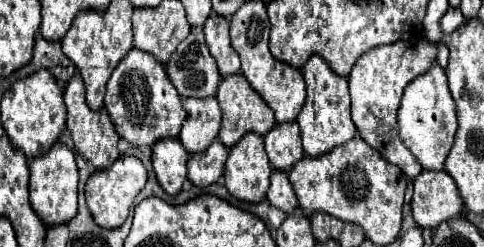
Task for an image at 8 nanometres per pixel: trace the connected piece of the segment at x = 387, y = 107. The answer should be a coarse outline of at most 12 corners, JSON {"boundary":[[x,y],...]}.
{"boundary":[[424,38],[368,50],[348,82],[352,120],[382,158],[416,178],[398,138],[404,88],[436,58]]}

